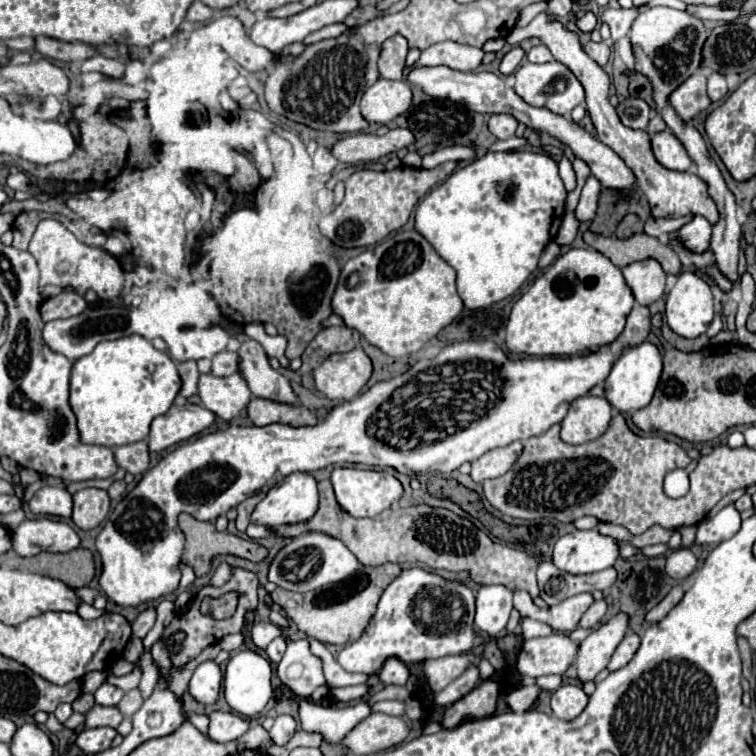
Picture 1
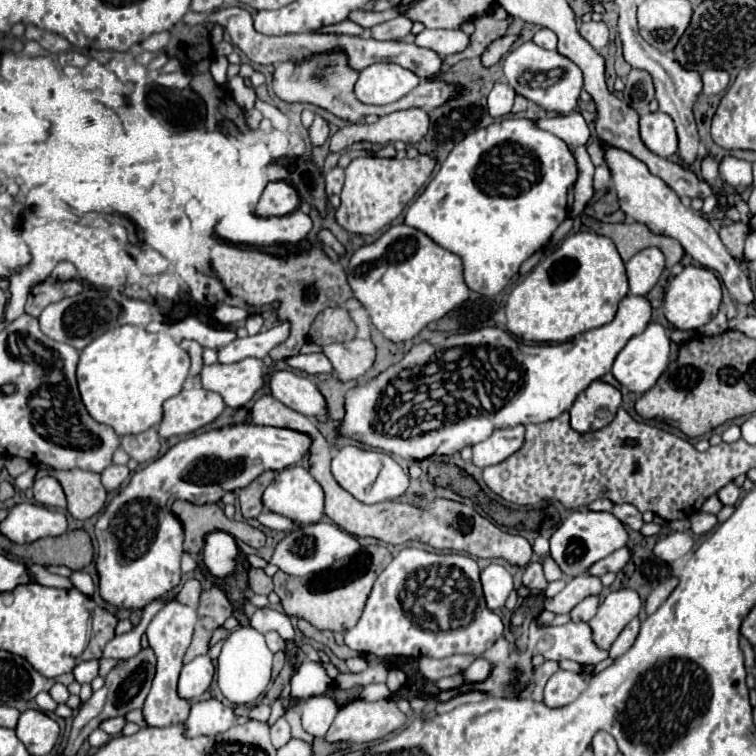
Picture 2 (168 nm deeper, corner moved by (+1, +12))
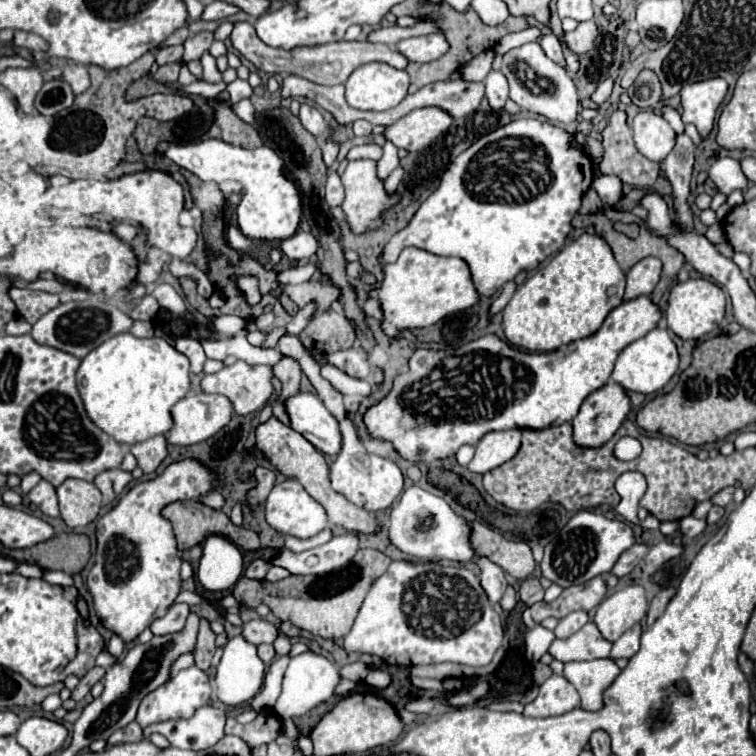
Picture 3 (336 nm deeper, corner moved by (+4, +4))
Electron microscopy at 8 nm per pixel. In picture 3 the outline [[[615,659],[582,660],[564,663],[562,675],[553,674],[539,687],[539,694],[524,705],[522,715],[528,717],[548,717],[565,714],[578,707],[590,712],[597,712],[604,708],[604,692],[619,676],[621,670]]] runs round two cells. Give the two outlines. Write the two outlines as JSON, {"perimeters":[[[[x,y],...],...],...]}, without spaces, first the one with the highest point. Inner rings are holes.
{"perimeters":[[[[608,657],[564,663],[564,678],[578,691],[583,710],[597,712],[604,708],[604,692],[621,672],[614,660]]],[[[553,674],[539,687],[539,694],[524,705],[522,715],[548,717],[565,714],[581,707],[581,698],[571,682],[564,675]]]]}

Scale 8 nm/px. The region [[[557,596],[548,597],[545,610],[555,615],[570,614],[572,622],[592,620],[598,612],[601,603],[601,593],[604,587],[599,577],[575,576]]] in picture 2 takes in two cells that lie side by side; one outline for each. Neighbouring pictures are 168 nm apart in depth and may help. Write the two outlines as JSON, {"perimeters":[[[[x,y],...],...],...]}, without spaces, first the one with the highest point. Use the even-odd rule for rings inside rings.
{"perimeters":[[[[575,576],[557,596],[548,597],[545,601],[545,610],[555,615],[570,614],[571,610],[584,598],[593,595],[601,595],[602,582],[596,576]]],[[[593,595],[581,600],[581,602],[571,610],[571,621],[588,623],[589,620],[592,620],[598,612],[601,598],[601,595]]]]}

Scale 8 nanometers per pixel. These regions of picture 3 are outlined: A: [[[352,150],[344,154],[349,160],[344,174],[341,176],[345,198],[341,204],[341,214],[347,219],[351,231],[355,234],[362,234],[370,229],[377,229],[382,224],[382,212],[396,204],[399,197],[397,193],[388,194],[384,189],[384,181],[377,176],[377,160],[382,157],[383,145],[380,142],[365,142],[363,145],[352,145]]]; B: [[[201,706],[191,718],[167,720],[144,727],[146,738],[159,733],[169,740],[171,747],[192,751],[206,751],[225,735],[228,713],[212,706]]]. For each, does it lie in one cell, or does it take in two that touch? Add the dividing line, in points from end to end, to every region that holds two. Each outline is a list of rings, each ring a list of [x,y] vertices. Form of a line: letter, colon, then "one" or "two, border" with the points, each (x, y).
A: two, border (349, 160), (369, 158), (376, 161)
B: one

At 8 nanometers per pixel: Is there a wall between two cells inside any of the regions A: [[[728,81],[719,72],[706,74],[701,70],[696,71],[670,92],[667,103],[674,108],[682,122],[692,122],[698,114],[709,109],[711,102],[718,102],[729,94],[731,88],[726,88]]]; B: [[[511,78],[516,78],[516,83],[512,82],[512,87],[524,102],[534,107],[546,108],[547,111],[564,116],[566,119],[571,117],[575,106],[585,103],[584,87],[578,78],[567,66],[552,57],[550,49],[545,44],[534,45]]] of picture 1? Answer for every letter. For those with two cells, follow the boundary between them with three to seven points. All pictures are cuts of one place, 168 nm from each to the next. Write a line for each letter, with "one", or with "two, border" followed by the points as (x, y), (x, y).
A: two, border (707, 74), (706, 92), (711, 101)
B: two, border (554, 60), (545, 62), (525, 61)

